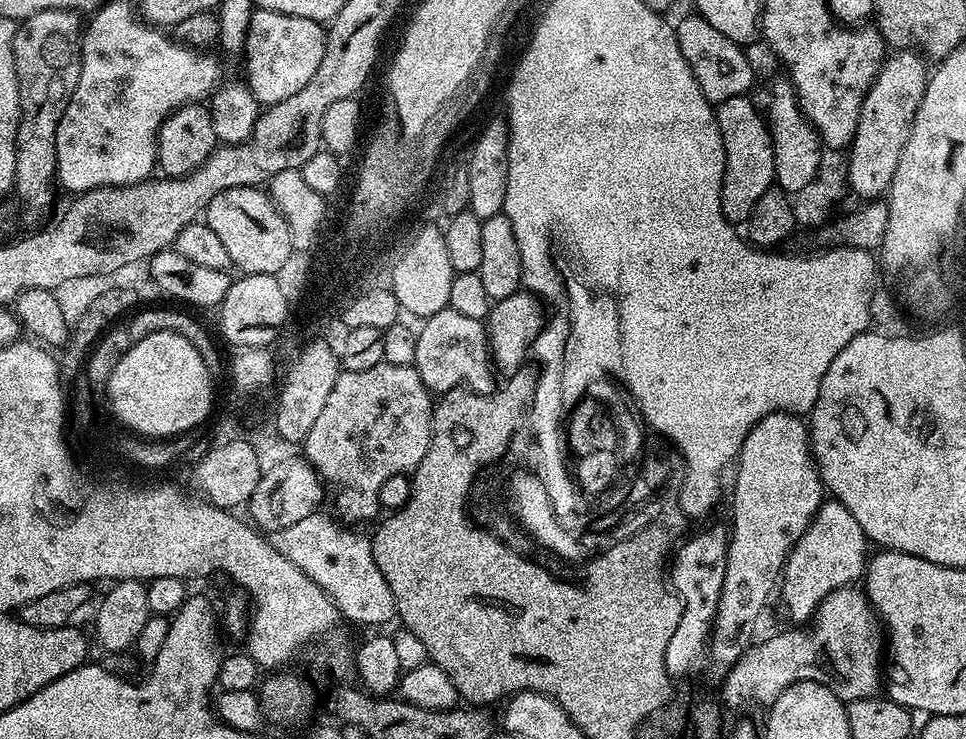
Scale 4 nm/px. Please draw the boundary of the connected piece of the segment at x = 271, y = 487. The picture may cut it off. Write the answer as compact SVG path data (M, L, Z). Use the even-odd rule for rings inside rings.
M303 455L288 456L261 471L253 496L246 503L246 511L252 515L251 523L261 533L271 534L286 526L294 526L294 522L302 522L302 518L313 515L319 509L316 507L324 500L324 488L326 489L325 481L321 480Z

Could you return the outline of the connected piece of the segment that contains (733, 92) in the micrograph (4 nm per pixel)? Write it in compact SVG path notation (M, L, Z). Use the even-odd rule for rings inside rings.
M698 14L684 16L680 21L675 21L674 27L678 38L678 50L682 50L682 58L690 66L702 94L713 105L720 105L726 102L726 98L743 96L752 84L752 64L741 45L736 44L722 30L714 30L706 18Z

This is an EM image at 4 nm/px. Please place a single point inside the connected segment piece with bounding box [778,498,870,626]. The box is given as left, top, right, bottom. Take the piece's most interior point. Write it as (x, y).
(833, 552)

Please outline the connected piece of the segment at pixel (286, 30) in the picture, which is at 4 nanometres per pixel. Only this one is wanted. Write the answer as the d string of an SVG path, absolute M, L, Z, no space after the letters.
M253 11L242 53L243 75L248 89L261 105L271 106L298 94L298 90L314 78L318 62L322 62L325 35L326 28L321 21L277 12Z

